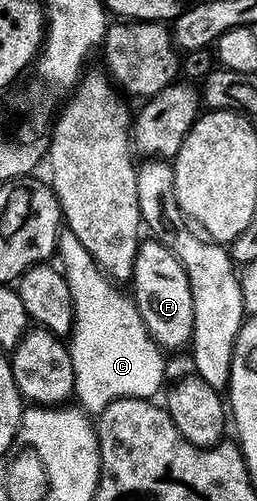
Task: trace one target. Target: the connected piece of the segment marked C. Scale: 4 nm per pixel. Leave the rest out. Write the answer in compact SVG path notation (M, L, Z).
M71 232L61 234L59 261L60 257L74 303L74 325L67 346L74 363L75 397L81 400L80 408L90 415L101 415L111 403L128 397L140 401L156 398L156 393L166 388L166 354L147 331L136 300L117 290L120 288L101 272L87 247Z

